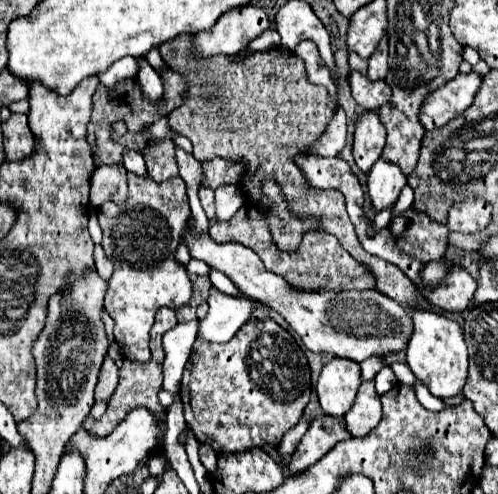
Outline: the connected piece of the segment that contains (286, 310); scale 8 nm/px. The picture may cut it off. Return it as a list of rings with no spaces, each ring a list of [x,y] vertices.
[[[189,229],[185,231],[185,241],[193,259],[205,261],[211,268],[225,273],[243,295],[261,299],[265,307],[277,311],[297,331],[305,347],[315,353],[323,351],[361,363],[371,355],[395,353],[407,345],[407,339],[413,331],[409,313],[403,305],[375,289],[339,293],[293,291],[293,287],[283,277],[263,267],[255,251],[243,247],[241,243],[218,244],[211,237],[201,237]]]

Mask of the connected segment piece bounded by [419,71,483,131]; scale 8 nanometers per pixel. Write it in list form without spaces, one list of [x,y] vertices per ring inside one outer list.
[[[459,73],[447,85],[435,89],[421,107],[421,123],[427,131],[443,127],[451,119],[459,117],[475,99],[481,87],[481,73]]]

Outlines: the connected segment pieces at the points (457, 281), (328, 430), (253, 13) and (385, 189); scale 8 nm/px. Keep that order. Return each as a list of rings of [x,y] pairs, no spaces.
[[[453,267],[453,271],[435,291],[425,291],[425,299],[447,313],[467,313],[471,309],[475,291],[477,281],[463,267]]]
[[[331,415],[317,417],[311,423],[309,431],[299,441],[293,461],[289,463],[287,471],[289,473],[305,471],[313,463],[317,463],[327,451],[331,451],[335,447],[335,443],[345,441],[345,439],[349,439],[349,431],[345,427],[343,417],[341,419],[333,419]]]
[[[249,3],[245,7],[237,7],[237,9],[221,15],[221,19],[215,23],[215,29],[211,27],[209,31],[197,33],[193,39],[193,53],[197,57],[213,57],[219,53],[235,55],[235,53],[247,49],[251,39],[257,39],[257,35],[261,35],[265,29],[269,29],[269,17],[265,15],[263,9]]]
[[[379,159],[367,175],[367,185],[375,209],[381,211],[397,201],[397,195],[407,185],[407,177],[397,165]]]

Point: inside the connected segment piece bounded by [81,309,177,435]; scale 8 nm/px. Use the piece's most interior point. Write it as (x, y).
(139, 383)

